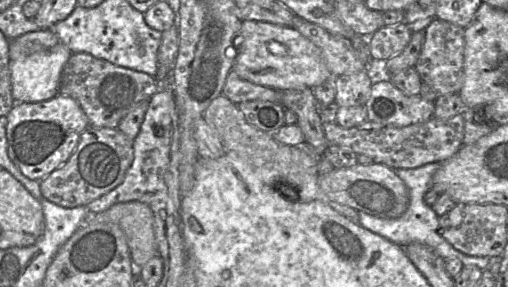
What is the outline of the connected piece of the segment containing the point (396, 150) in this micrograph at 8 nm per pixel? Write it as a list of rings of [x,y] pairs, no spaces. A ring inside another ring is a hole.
[[[460,113],[447,120],[432,117],[426,122],[405,127],[385,126],[366,120],[349,129],[333,122],[323,123],[322,128],[329,146],[349,148],[355,154],[369,156],[374,163],[392,169],[412,169],[428,163],[442,163],[451,158],[463,145],[464,117]]]

